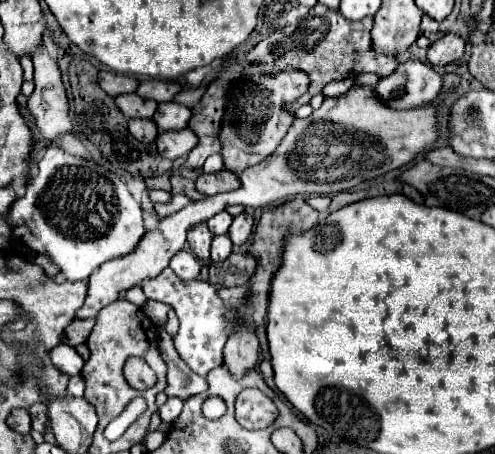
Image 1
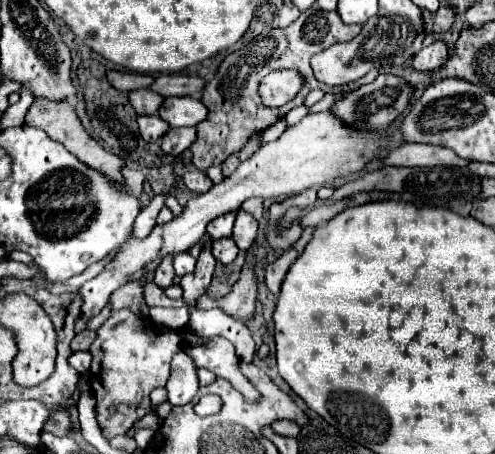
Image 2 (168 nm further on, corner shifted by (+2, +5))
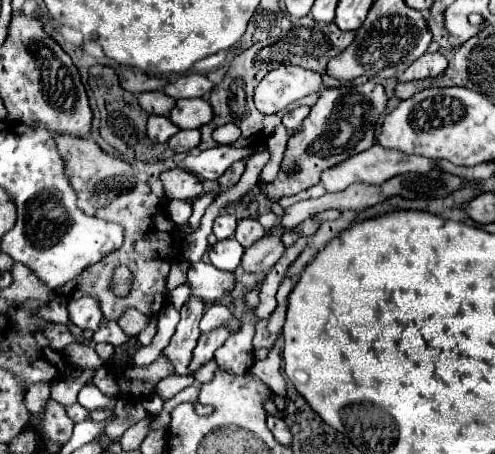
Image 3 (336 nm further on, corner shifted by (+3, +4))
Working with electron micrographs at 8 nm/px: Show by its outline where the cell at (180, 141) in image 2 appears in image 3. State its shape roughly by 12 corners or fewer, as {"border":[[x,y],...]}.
{"border":[[199,129],[179,131],[169,139],[175,153],[187,153],[201,141]]}

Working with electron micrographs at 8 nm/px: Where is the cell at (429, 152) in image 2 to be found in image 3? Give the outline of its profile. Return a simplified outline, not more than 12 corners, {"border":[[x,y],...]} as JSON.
{"border":[[379,145],[323,171],[327,193],[425,175],[437,161]]}

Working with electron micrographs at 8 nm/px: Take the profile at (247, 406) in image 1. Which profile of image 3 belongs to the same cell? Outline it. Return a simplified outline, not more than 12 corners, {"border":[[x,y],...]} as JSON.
{"border":[[255,323],[215,351],[221,369],[237,375],[253,365]]}

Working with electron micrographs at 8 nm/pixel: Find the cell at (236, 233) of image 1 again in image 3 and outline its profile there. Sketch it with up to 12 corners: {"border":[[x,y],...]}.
{"border":[[255,219],[239,221],[235,239],[245,249],[265,235]]}

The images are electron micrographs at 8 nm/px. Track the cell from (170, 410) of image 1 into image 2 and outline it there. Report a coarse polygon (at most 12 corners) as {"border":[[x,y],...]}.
{"border":[[182,350],[172,358],[168,402],[182,406],[198,392],[196,366]]}

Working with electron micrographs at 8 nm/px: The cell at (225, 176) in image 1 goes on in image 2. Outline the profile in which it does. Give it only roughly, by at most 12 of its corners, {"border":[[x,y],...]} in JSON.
{"border":[[186,172],[186,188],[194,194],[202,194],[214,186],[204,172]]}

